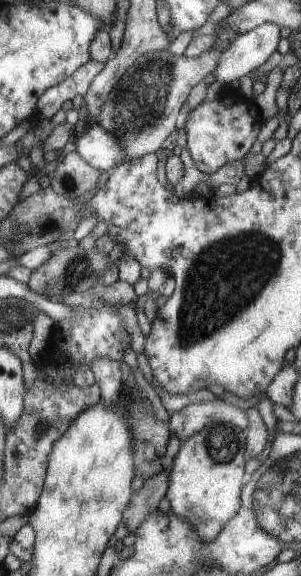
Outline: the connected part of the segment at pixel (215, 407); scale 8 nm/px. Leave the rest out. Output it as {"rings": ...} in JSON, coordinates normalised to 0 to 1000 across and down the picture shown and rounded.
{"rings":[[[674,696],[631,700],[595,714],[561,720],[561,753],[581,755],[595,767],[615,766],[641,752],[654,752],[688,734],[767,734],[781,741],[817,745],[827,727],[807,710],[761,703],[744,696]]]}

